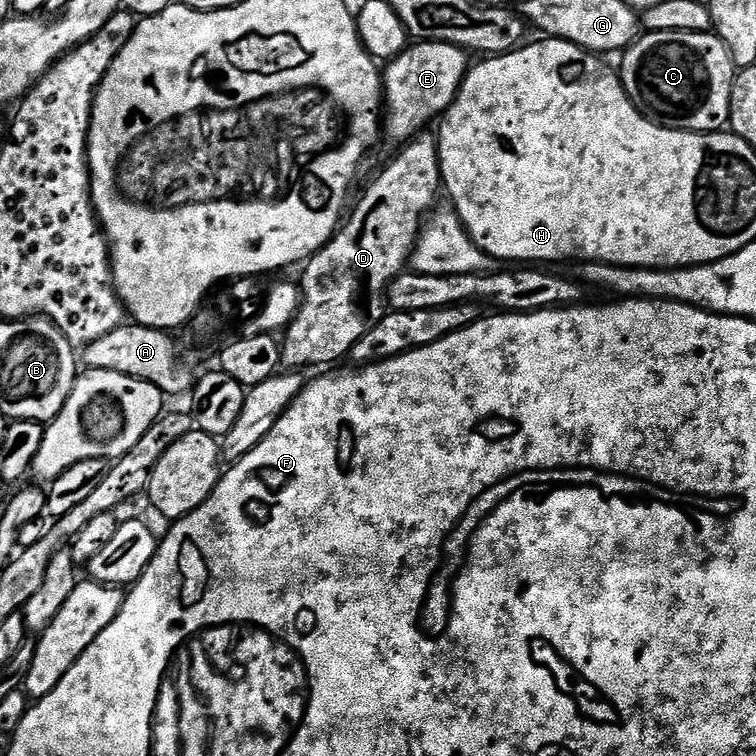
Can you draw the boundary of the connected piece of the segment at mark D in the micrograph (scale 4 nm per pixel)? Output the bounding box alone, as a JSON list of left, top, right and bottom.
[280,134,441,370]

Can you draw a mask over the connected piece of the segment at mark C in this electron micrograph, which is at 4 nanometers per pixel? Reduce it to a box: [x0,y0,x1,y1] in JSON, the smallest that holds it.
[618,31,737,132]

